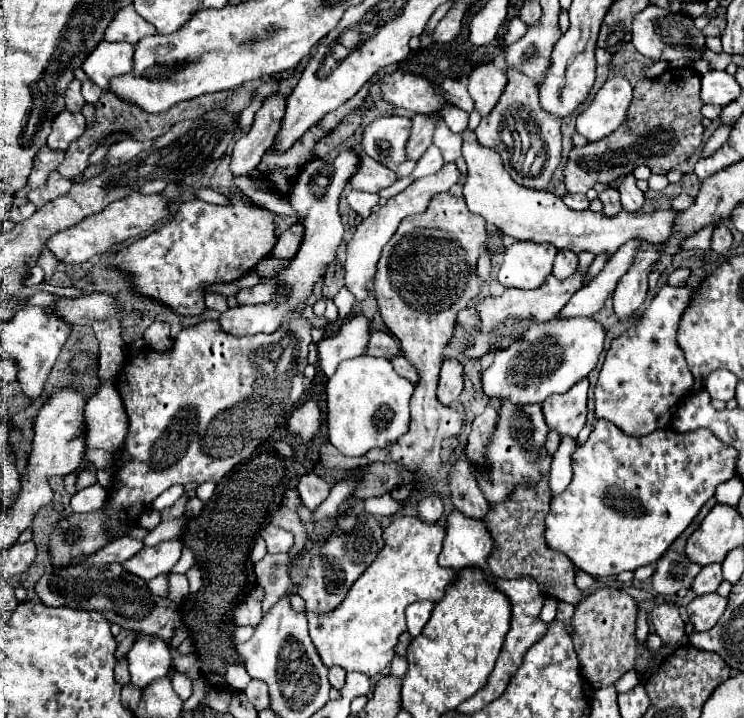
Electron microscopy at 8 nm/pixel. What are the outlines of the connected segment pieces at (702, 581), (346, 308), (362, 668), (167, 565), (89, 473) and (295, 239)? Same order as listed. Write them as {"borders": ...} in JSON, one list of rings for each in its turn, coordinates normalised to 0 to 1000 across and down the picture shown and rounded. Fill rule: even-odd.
{"borders":[[[[948,787],[931,809],[931,823],[934,823],[934,829],[958,826],[969,815],[969,809],[972,809],[969,787]]],[[[461,400],[450,414],[448,414],[448,419],[450,419],[450,425],[453,425],[453,433],[456,433],[456,447],[464,447],[469,439],[472,439],[472,433],[474,433],[474,428],[477,428],[477,416],[474,416],[474,408],[466,403],[466,400]]],[[[536,717],[517,737],[517,762],[491,798],[466,823],[461,840],[437,857],[410,851],[415,865],[415,884],[437,929],[461,929],[466,937],[480,935],[504,943],[523,929],[536,884],[547,876],[544,845],[577,834],[587,840],[598,818],[609,812],[612,795],[595,792],[587,784],[598,748],[595,731],[574,731],[566,723]]],[[[241,751],[219,753],[219,756],[211,756],[208,762],[192,762],[184,773],[179,773],[179,779],[171,779],[165,790],[168,795],[200,809],[211,801],[227,798],[230,790],[241,781],[243,765],[246,759]]],[[[117,650],[117,653],[112,653],[109,662],[106,662],[106,667],[103,667],[103,681],[109,684],[109,681],[125,675],[125,673],[128,673],[128,664],[130,664],[130,653],[128,653],[128,650]]],[[[405,311],[388,316],[386,322],[380,322],[380,327],[372,333],[370,338],[370,347],[367,347],[367,358],[372,361],[391,361],[394,355],[399,355],[402,350],[402,341],[405,341],[405,333],[407,333],[407,316]]]]}

